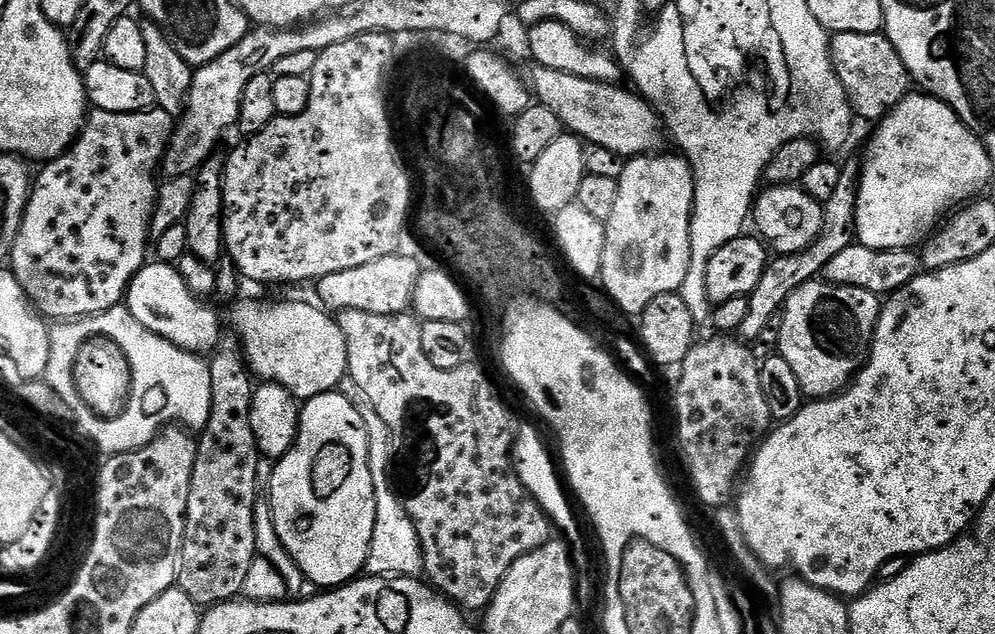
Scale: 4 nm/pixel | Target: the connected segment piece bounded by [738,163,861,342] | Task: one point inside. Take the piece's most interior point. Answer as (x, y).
(785, 274)

